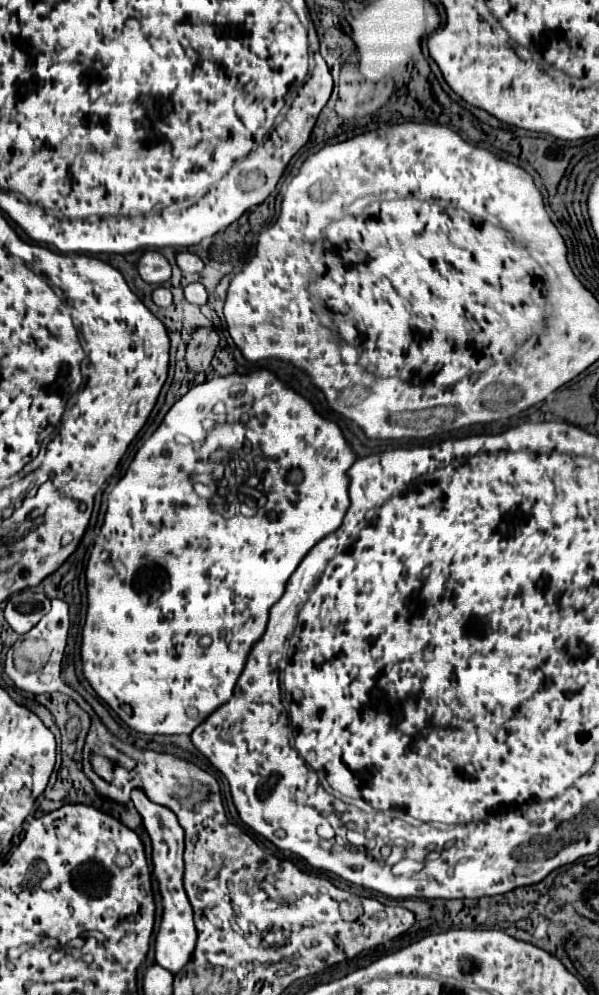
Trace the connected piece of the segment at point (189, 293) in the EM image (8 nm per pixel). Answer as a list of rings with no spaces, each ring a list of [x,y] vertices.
[[[200,282],[188,284],[188,286],[184,288],[184,296],[186,296],[186,300],[188,300],[190,304],[196,304],[196,306],[204,306],[206,300],[208,300],[206,288],[204,288]]]

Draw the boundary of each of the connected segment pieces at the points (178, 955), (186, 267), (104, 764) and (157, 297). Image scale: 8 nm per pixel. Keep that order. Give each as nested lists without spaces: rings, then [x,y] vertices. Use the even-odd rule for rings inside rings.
[[[134,788],[130,792],[130,800],[136,806],[138,814],[142,816],[144,828],[146,828],[146,832],[152,838],[154,876],[158,880],[158,888],[160,888],[160,894],[164,898],[164,916],[162,916],[160,930],[158,930],[158,936],[156,936],[156,962],[176,976],[190,962],[192,952],[196,948],[196,938],[198,938],[196,936],[196,928],[194,928],[194,920],[192,920],[192,906],[188,902],[188,896],[186,896],[184,886],[182,886],[182,874],[184,874],[184,860],[182,860],[182,854],[184,854],[184,830],[178,824],[176,814],[170,808],[152,802],[144,794],[144,790]]]
[[[194,252],[176,254],[176,264],[182,272],[202,272],[202,268],[204,268],[204,262]]]
[[[92,754],[92,766],[94,766],[94,770],[96,770],[104,780],[108,780],[108,782],[112,780],[112,762],[110,762],[108,758]]]
[[[162,286],[152,292],[152,298],[154,298],[154,302],[156,302],[158,306],[162,306],[162,308],[168,308],[168,306],[172,304],[172,292],[170,292],[168,288],[162,288]]]

